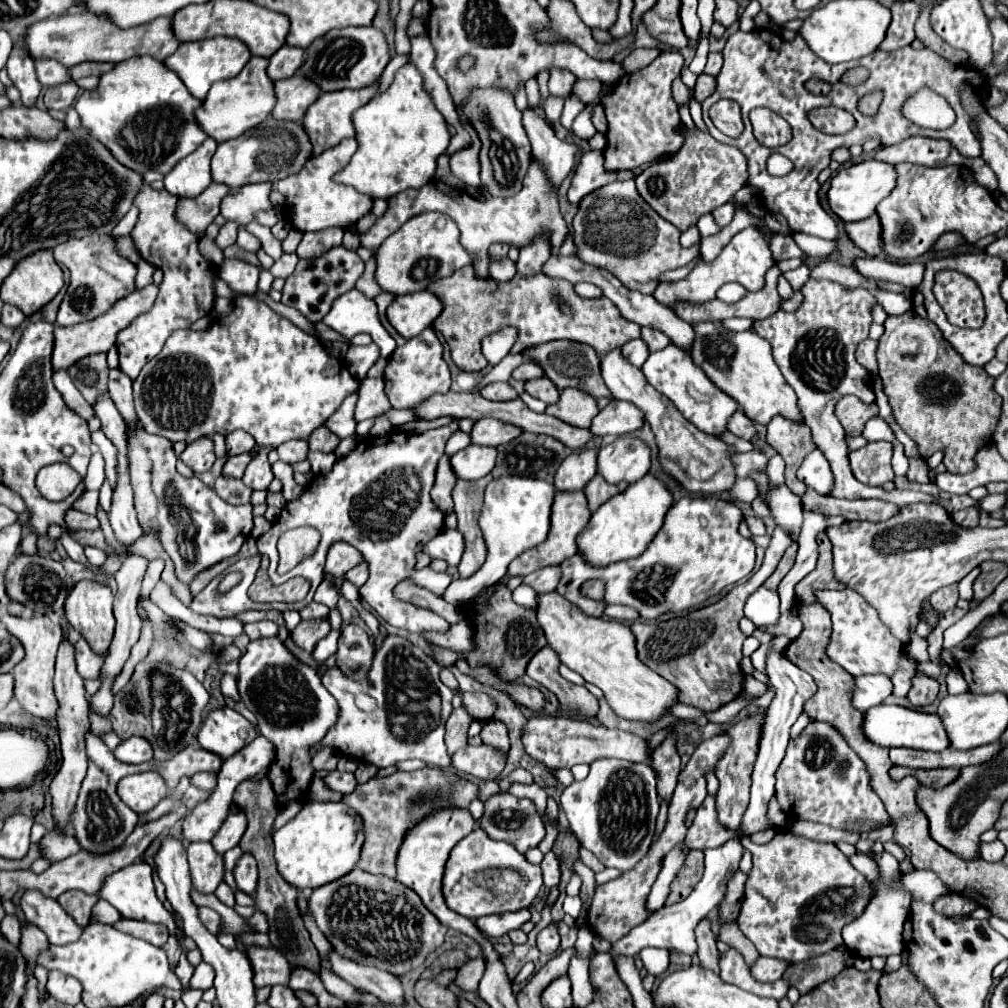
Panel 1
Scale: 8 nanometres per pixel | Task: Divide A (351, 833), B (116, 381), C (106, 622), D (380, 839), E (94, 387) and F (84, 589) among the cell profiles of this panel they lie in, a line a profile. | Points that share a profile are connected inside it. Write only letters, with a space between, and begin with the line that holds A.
A
B
C F
D
E

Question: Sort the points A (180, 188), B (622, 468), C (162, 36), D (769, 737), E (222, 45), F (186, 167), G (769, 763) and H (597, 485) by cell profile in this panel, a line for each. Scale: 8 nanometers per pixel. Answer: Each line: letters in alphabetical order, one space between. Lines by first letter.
A F
B
C
D G
E
H

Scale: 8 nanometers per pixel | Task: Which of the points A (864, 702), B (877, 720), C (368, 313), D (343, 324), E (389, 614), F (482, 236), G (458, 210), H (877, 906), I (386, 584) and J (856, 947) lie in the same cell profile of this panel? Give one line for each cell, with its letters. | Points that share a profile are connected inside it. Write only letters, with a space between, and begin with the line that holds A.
A
B
C D
E I
F G
H J

